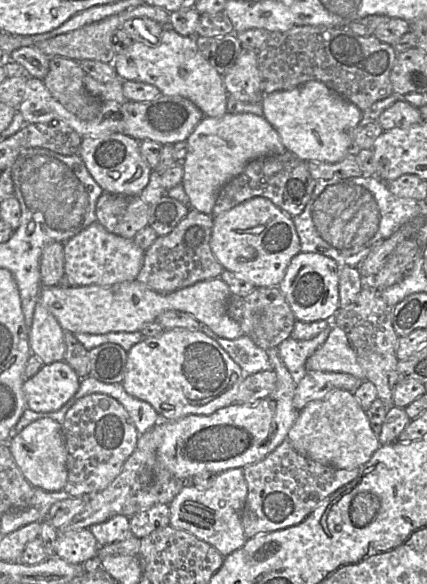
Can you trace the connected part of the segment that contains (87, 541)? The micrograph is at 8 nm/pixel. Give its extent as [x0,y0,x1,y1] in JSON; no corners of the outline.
[55,528,99,563]

